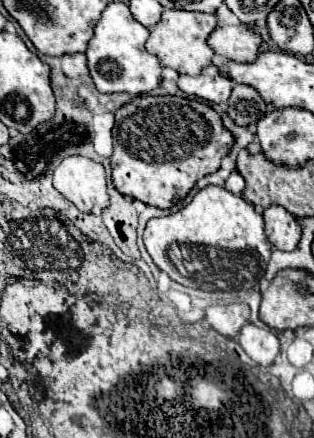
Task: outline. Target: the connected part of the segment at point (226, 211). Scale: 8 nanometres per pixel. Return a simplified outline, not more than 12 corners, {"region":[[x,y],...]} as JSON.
{"region":[[215,185],[151,219],[163,273],[201,291],[253,289],[263,217]]}

